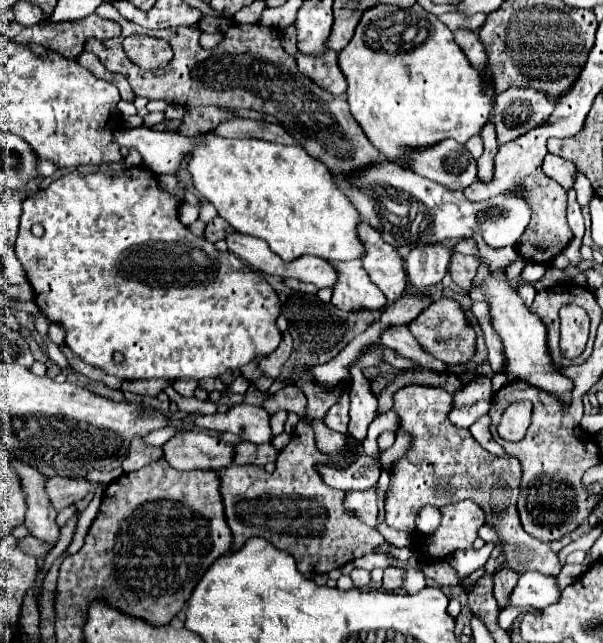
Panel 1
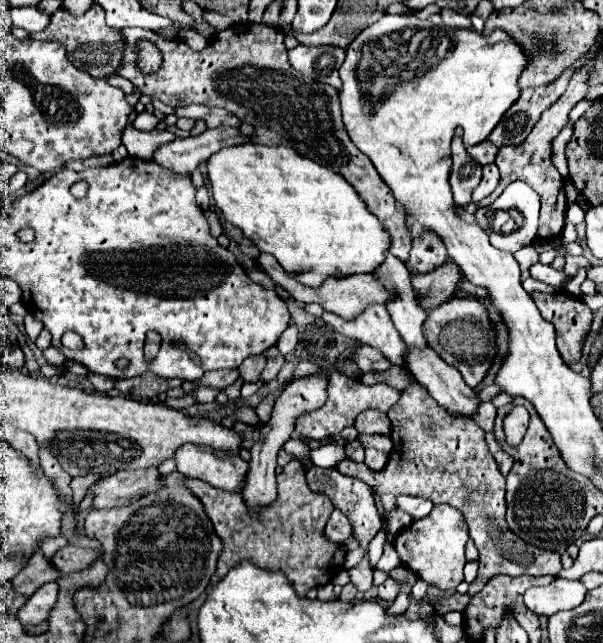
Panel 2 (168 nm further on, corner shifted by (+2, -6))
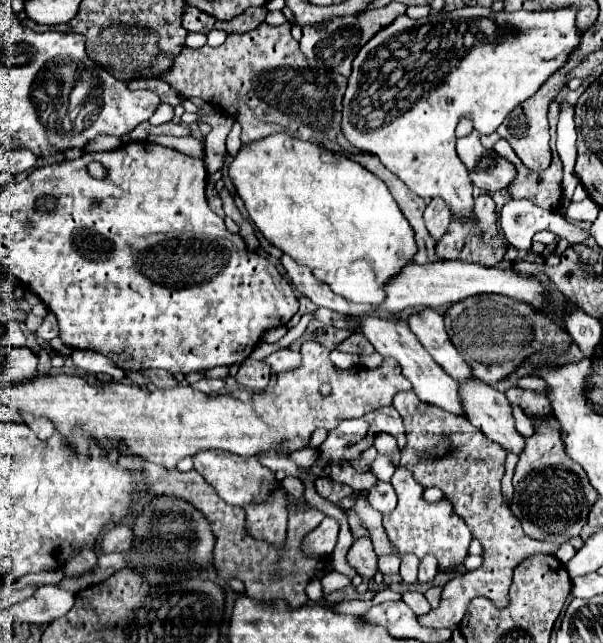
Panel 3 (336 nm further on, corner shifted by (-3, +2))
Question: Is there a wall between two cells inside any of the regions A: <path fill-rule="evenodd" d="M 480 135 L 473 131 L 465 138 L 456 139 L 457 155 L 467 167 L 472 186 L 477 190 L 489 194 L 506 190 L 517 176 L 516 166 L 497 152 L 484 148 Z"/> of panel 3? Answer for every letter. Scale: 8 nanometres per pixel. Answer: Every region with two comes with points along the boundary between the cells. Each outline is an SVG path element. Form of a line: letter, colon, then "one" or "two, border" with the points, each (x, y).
A: one

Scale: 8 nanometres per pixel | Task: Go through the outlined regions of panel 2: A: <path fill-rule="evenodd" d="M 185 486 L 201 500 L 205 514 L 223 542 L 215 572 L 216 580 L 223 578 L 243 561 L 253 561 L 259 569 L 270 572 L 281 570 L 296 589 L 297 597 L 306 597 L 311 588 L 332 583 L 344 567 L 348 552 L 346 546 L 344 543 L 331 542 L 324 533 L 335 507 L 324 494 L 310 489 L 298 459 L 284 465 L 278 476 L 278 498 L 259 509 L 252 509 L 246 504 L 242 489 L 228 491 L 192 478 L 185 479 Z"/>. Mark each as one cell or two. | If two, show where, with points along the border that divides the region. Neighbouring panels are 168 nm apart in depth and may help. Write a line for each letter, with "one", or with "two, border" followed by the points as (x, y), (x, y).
A: one

